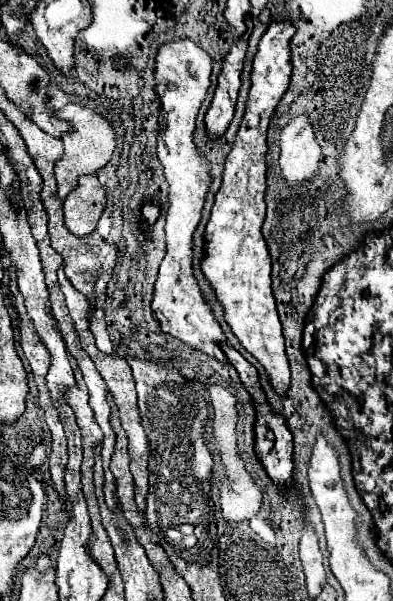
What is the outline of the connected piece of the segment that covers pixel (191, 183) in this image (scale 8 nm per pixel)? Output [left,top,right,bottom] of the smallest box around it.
[153,37,227,363]

